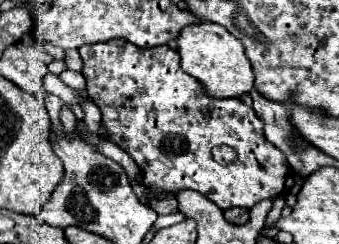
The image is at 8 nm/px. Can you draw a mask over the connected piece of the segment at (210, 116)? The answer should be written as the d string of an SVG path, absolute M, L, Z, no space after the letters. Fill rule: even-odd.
M111 40L111 42L105 42L105 44L93 44L93 46L81 46L79 48L79 54L83 58L83 76L87 80L87 94L89 98L99 106L101 110L101 126L105 128L105 138L107 140L113 140L117 146L121 146L135 162L137 166L141 168L143 172L143 182L149 186L149 188L155 188L155 190L167 190L167 192L177 192L177 190L183 190L183 188L191 188L191 190L197 190L201 194L207 194L209 200L213 200L221 210L227 210L227 208L233 208L233 206L241 206L241 208L247 208L251 210L257 202L265 200L265 198L275 198L279 196L283 190L285 190L285 180L287 180L287 174L289 174L289 168L287 168L287 158L279 152L279 148L275 148L275 144L271 144L265 136L263 136L263 122L255 116L253 108L251 106L245 106L239 98L231 98L231 100L219 100L219 98L211 98L205 88L199 84L199 80L195 80L193 76L187 76L187 72L181 70L181 64L179 64L179 54L177 50L169 48L169 46L157 46L157 48L139 48L131 42L123 42L123 40ZM215 144L227 144L231 148L235 148L239 152L239 160L233 164L233 166L219 166L215 164L213 156L211 156L211 148Z

